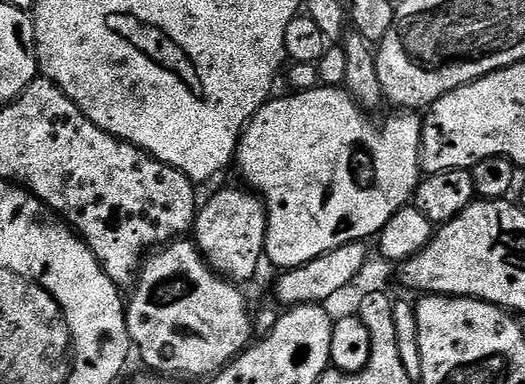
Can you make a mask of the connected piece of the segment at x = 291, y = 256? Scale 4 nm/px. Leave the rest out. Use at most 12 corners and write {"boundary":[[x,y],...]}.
{"boundary":[[341,87],[266,101],[235,169],[278,270],[376,238],[420,116]]}

